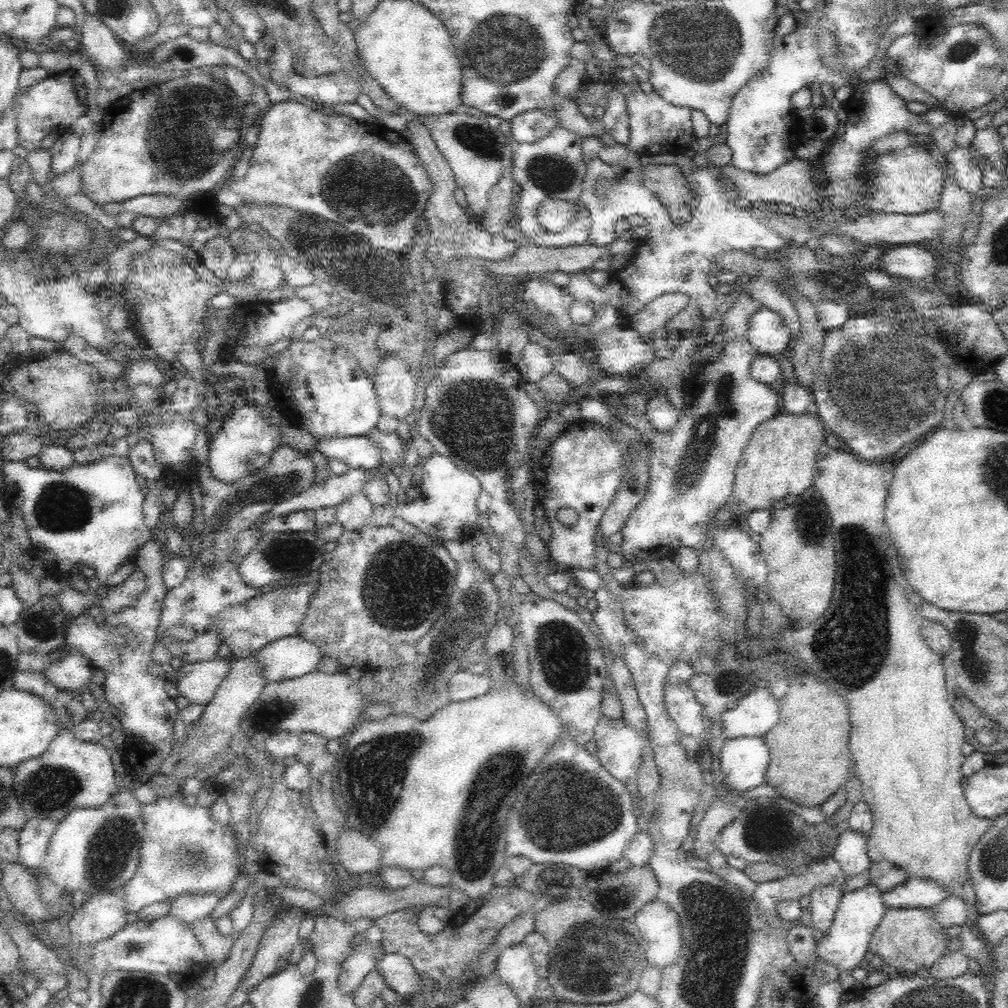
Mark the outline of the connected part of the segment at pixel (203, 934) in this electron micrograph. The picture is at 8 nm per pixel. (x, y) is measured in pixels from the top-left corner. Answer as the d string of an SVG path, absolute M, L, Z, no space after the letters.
M206 916L190 924L193 933L206 953L206 966L218 969L230 955L235 939L232 936L222 935L212 917Z

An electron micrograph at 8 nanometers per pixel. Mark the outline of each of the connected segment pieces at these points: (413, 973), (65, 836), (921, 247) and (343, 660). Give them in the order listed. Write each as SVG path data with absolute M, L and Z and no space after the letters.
M386 953L376 968L384 977L384 984L397 992L400 999L420 990L422 980L411 961L404 956Z
M130 791L116 792L98 809L78 808L58 822L44 862L36 876L48 878L62 892L88 892L90 897L114 893L124 887L138 870L140 848L144 840L144 824L140 802Z
M924 243L898 245L883 254L880 260L878 268L890 277L902 276L919 284L920 280L926 284L928 276L934 276L939 267L937 252L927 248Z
M391 524L368 526L361 531L344 530L331 545L334 548L324 550L320 586L310 598L299 635L313 642L322 656L336 659L342 667L358 666L363 672L380 667L396 670L404 663L396 648L400 644L419 642L449 608L457 562L450 557L443 543L424 533L403 535Z

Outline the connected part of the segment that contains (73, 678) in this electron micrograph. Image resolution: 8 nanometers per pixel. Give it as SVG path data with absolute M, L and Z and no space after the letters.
M68 653L47 663L43 673L53 687L77 696L84 689L86 682L92 678L94 669L96 668L89 658Z

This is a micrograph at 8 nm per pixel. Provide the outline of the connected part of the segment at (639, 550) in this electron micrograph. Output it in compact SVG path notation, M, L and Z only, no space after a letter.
M746 335L744 336L736 336L736 338L730 338L728 342L726 342L726 346L724 346L724 349L722 352L720 352L720 356L712 362L711 360L702 361L701 363L695 362L692 368L692 374L690 374L690 377L687 381L687 388L683 390L683 398L684 398L684 406L682 406L682 412L679 414L678 422L674 425L674 428L671 428L669 431L662 432L659 430L656 430L648 421L646 417L646 405L648 402L648 397L651 394L650 388L637 388L636 390L631 390L626 395L620 397L620 403L626 407L624 408L624 413L620 414L619 412L615 412L617 419L619 420L626 420L628 422L628 425L631 427L636 428L638 432L640 432L640 435L642 436L642 439L646 439L650 441L650 446L652 447L652 452L650 452L650 458L649 458L649 488L647 493L644 495L644 498L638 503L638 506L634 508L632 511L632 514L628 516L628 520L626 520L626 524L624 525L624 528L621 530L623 540L622 544L620 545L619 553L624 556L625 564L632 564L635 562L648 562L648 560L657 560L661 561L662 559L665 559L668 557L668 554L672 552L672 550L680 548L680 546L688 546L690 548L697 549L699 554L699 564L697 566L697 573L700 576L703 576L703 580L709 584L709 587L714 591L716 600L718 601L718 604L722 607L723 615L726 616L726 626L724 626L724 630L721 631L721 643L730 643L730 644L738 644L738 642L742 642L746 640L747 637L750 637L747 627L746 627L746 621L748 619L748 610L750 610L749 606L746 606L748 604L747 596L743 592L743 584L741 582L738 582L736 580L736 577L733 575L733 568L729 566L729 564L726 562L726 559L721 556L719 553L719 550L715 550L713 548L713 545L706 544L706 530L708 526L711 524L712 520L714 520L716 513L720 509L726 509L727 508L727 502L729 499L729 496L733 492L733 485L735 482L735 475L738 463L740 462L741 456L743 455L744 447L748 444L748 441L750 440L752 433L754 430L756 430L756 427L759 424L762 424L764 422L767 422L768 420L771 420L772 418L775 418L780 413L780 400L782 399L782 396L778 393L781 393L776 388L771 388L768 384L761 384L759 381L756 381L754 378L752 378L750 373L750 364L752 364L752 360L756 358L758 355L756 349L750 345L750 342L748 341L748 338Z

